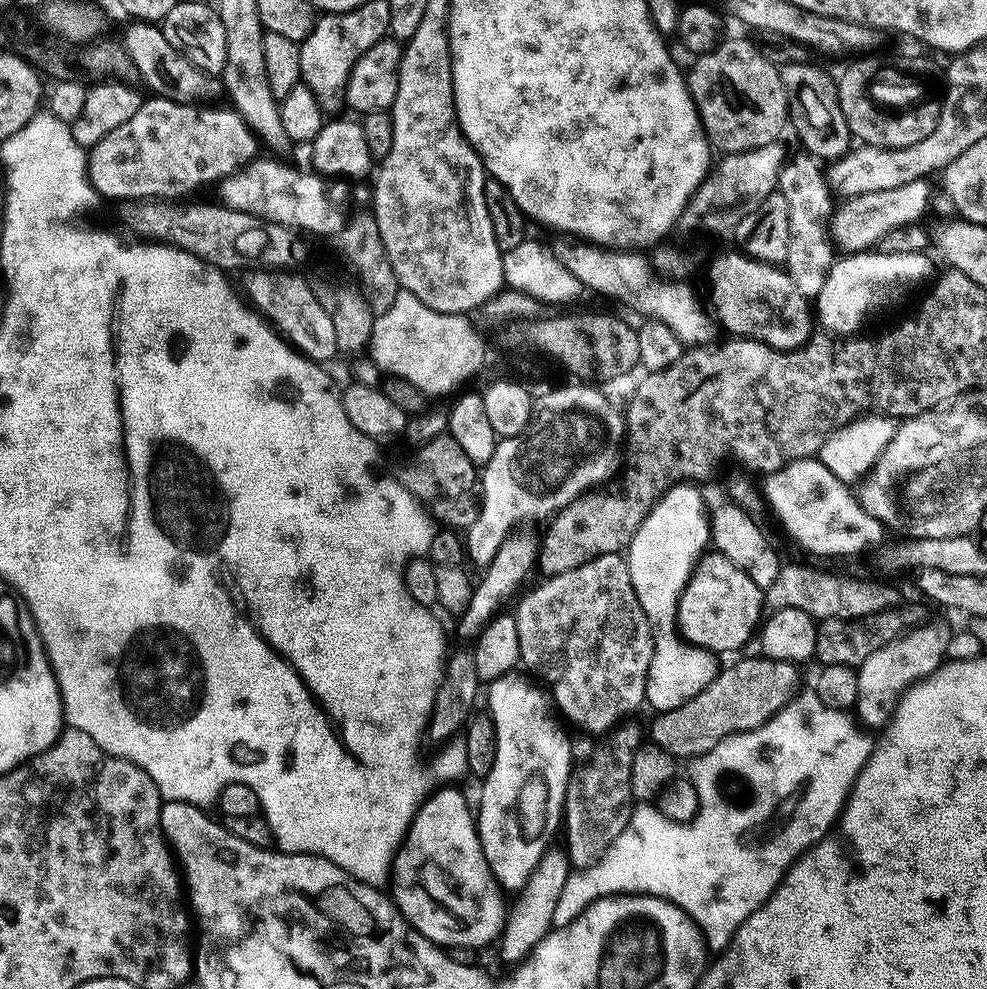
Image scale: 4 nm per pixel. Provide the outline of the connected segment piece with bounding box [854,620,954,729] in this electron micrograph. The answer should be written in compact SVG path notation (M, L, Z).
M932 620L929 624L921 622L890 642L886 642L886 646L874 650L874 654L870 654L866 662L859 664L856 668L858 698L854 709L859 723L869 729L876 727L879 729L887 724L900 697L916 681L923 680L925 676L936 671L941 664L945 663L947 646L950 644L953 633L954 628L951 628L944 620Z

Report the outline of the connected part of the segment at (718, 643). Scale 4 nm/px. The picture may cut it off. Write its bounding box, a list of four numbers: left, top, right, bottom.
[676,550,764,654]

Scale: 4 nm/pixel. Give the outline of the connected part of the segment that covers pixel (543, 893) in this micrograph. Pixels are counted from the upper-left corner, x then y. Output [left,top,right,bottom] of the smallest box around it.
[498,847,572,964]

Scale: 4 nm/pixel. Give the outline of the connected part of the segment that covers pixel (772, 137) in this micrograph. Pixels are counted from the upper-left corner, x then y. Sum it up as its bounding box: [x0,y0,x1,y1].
[686,39,790,153]

